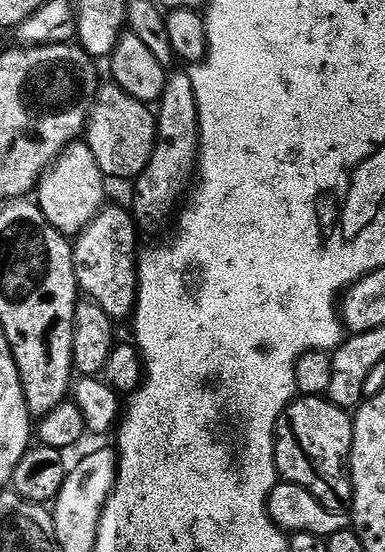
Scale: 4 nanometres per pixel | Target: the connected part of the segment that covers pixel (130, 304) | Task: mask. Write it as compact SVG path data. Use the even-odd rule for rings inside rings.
M106 206L83 229L73 244L73 265L77 287L85 292L115 322L128 321L137 306L137 269L139 267L137 228L130 209Z

